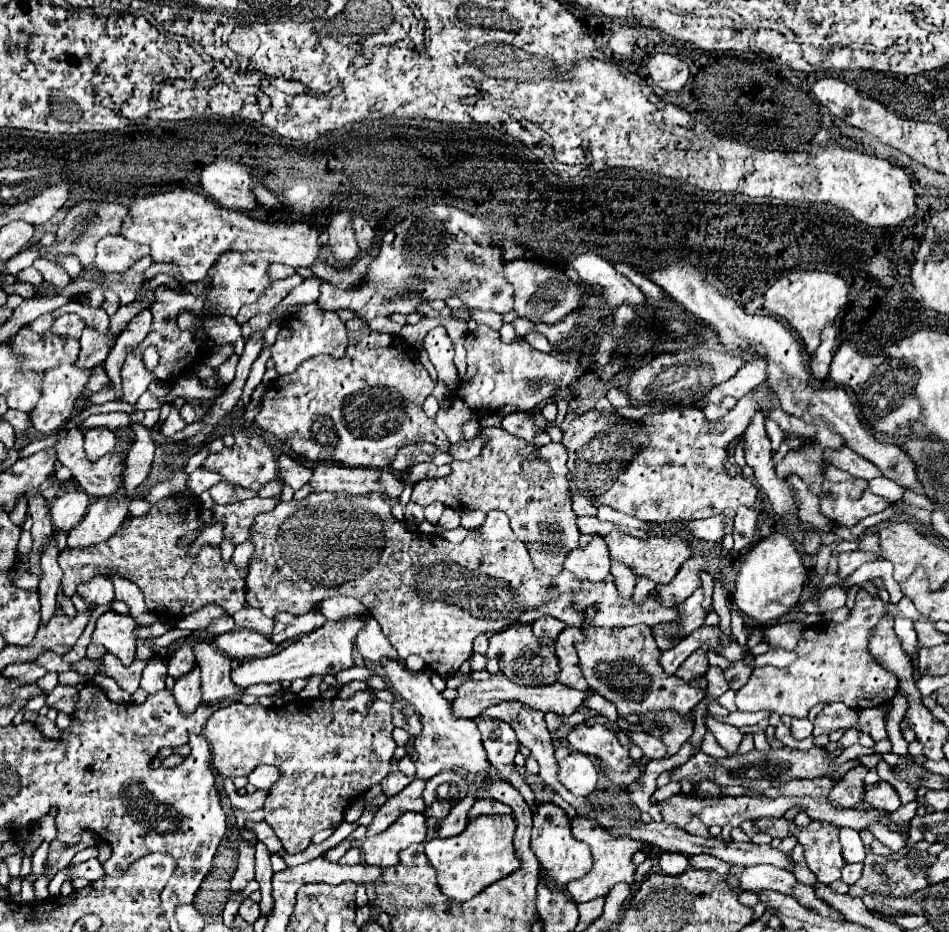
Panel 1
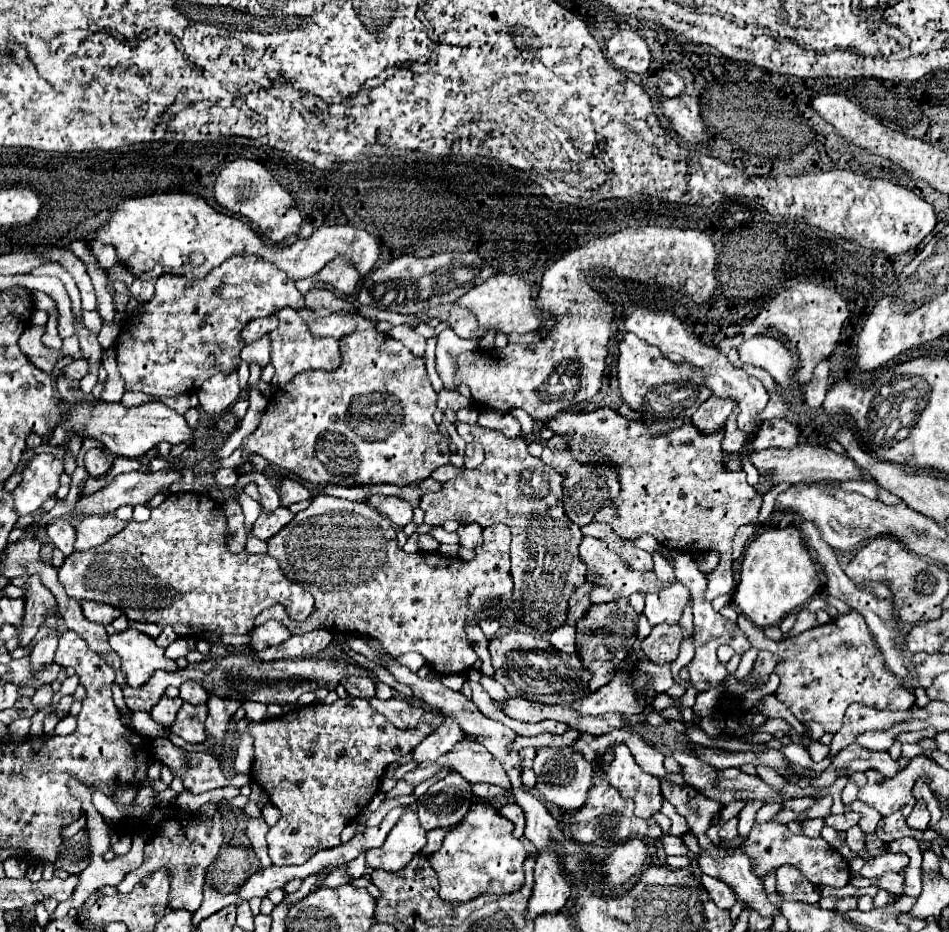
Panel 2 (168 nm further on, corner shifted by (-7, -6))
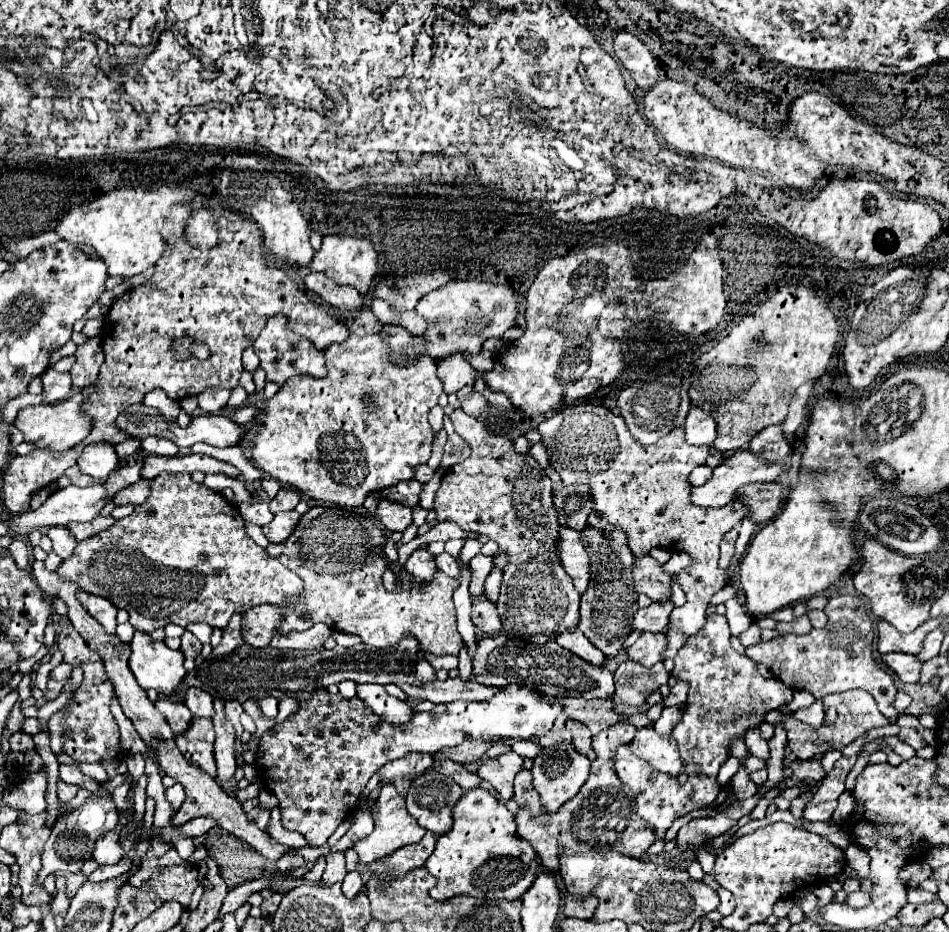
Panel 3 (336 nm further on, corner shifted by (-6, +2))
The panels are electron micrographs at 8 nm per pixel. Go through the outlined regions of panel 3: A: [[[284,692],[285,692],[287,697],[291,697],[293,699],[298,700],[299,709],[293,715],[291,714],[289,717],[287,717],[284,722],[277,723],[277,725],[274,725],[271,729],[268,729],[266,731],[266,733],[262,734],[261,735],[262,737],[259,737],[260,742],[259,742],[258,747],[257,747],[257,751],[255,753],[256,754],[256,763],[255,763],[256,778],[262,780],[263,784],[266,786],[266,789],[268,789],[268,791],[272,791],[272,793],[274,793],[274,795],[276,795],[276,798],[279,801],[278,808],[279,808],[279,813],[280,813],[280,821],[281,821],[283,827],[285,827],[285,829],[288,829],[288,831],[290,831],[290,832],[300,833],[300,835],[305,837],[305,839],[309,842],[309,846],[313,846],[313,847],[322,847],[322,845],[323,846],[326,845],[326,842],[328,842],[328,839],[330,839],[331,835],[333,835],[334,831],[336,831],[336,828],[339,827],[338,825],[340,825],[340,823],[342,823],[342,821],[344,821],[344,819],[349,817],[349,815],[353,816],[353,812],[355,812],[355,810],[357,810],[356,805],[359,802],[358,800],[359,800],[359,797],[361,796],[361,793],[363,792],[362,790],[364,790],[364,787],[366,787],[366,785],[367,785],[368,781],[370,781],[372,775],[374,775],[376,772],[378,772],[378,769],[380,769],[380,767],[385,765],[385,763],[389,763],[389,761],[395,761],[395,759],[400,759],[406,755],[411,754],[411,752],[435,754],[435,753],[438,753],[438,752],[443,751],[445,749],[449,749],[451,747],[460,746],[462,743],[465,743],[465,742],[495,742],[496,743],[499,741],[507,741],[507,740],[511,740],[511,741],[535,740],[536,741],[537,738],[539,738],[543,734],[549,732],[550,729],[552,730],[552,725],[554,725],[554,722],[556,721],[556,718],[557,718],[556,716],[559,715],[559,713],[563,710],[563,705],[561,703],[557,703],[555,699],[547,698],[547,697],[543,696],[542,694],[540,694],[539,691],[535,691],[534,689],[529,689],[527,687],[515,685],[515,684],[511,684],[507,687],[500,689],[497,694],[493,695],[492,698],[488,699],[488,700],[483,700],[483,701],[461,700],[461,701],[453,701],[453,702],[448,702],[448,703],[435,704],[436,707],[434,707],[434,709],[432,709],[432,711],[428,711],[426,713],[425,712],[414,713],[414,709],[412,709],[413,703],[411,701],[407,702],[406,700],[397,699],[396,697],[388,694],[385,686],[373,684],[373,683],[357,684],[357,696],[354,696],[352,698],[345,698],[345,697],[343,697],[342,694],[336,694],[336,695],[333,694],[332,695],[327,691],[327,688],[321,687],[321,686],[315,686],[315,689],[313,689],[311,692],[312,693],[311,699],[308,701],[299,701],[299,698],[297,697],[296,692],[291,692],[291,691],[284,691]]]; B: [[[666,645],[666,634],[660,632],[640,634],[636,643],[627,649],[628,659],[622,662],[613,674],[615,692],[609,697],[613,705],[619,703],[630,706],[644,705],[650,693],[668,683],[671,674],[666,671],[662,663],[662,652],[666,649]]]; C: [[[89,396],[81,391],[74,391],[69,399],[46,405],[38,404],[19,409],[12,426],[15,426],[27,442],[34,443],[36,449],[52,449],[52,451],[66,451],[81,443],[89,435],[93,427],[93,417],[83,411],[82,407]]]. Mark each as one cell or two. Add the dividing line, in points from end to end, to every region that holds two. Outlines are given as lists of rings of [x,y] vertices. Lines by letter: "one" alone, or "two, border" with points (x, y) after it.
A: two, border (357, 696), (380, 718), (396, 726), (407, 724), (415, 713)
B: two, border (627, 659), (649, 667), (656, 662), (661, 662)
C: one

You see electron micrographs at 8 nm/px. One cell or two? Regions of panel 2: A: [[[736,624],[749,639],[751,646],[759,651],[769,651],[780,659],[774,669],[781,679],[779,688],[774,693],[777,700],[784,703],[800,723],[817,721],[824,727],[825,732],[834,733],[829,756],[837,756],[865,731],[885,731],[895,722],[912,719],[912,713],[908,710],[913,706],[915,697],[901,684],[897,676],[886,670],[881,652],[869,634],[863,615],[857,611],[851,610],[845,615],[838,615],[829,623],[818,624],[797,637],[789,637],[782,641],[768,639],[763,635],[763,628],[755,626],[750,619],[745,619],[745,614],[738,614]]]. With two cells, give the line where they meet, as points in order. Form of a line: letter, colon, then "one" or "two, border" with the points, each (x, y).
A: two, border (907, 711), (875, 709), (854, 702), (844, 712), (842, 725), (836, 733)

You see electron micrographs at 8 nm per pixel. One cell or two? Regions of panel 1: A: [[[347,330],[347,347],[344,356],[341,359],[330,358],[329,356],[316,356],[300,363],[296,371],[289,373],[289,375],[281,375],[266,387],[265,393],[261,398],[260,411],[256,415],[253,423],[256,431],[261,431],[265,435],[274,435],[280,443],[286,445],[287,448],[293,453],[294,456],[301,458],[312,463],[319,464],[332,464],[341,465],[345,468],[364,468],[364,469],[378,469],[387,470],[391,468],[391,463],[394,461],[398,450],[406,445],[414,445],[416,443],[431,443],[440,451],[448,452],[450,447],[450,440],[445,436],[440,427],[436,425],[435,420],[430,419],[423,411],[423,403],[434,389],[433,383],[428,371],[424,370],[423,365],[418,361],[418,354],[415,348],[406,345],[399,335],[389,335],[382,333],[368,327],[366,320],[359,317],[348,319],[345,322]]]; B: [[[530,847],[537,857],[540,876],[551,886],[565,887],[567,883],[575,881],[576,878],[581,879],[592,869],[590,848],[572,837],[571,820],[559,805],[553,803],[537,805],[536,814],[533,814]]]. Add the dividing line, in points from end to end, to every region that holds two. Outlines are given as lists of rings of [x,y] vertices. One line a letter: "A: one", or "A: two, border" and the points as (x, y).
A: one
B: one

